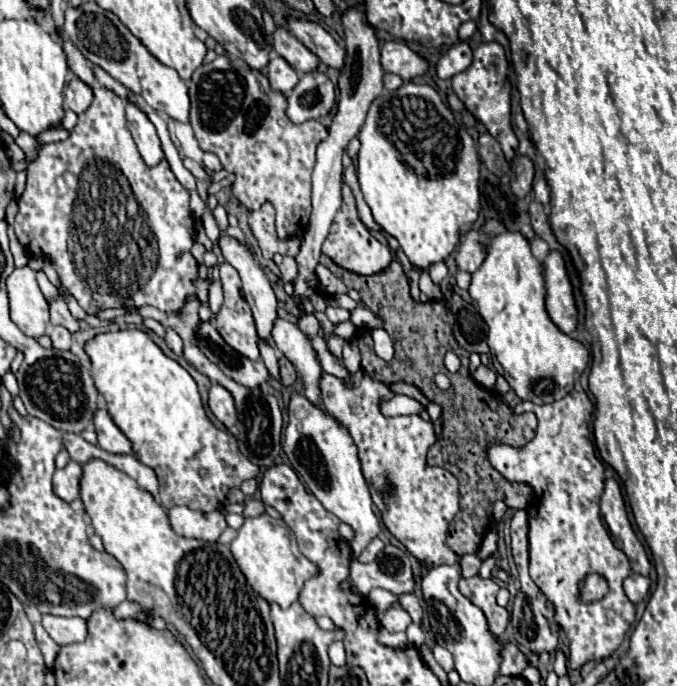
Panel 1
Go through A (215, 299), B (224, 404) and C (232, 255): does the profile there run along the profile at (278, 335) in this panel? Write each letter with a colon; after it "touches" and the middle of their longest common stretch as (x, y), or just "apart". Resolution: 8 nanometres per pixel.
A: apart
B: apart
C: touches (271, 328)

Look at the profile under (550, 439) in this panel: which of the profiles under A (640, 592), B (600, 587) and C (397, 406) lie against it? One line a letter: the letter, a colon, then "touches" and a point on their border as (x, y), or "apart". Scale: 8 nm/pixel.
A: touches (625, 592)
B: touches (598, 599)
C: apart

